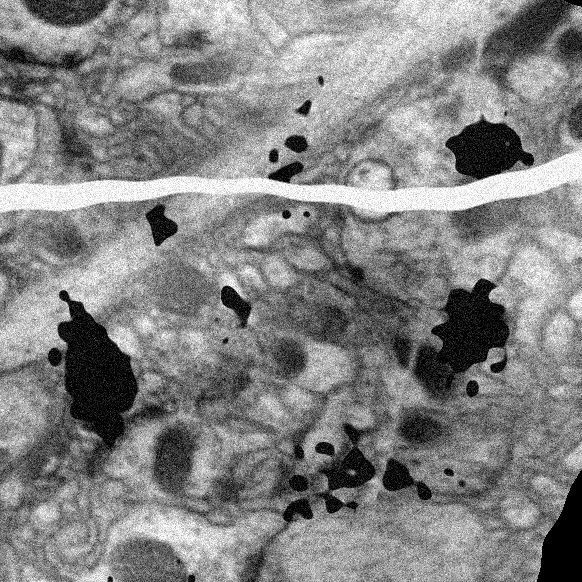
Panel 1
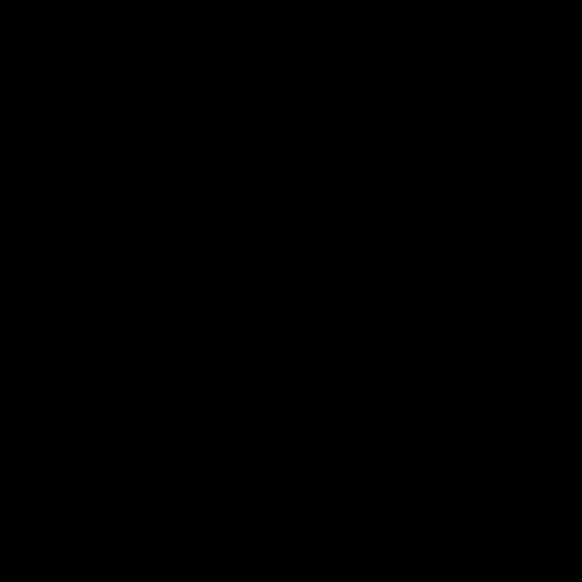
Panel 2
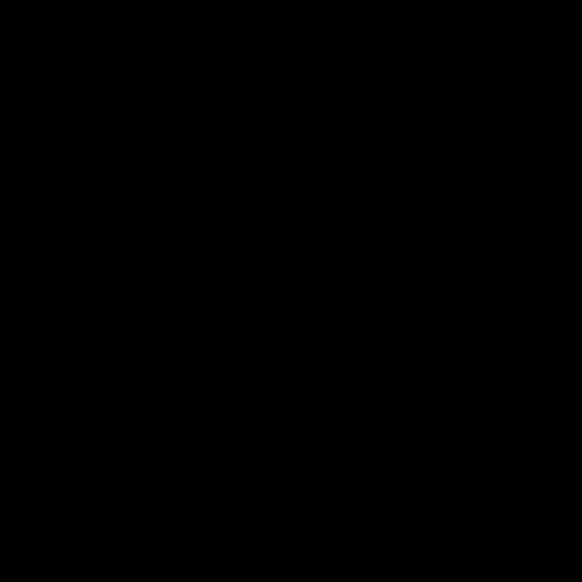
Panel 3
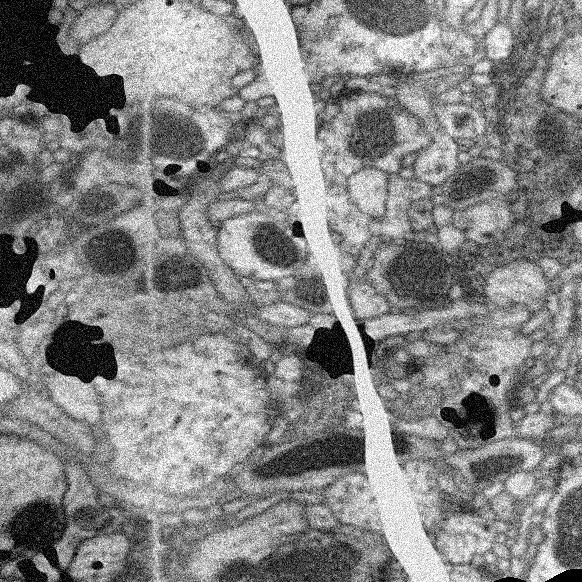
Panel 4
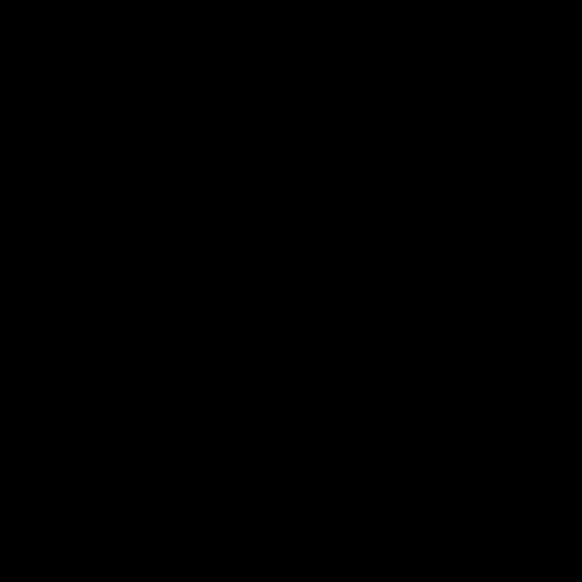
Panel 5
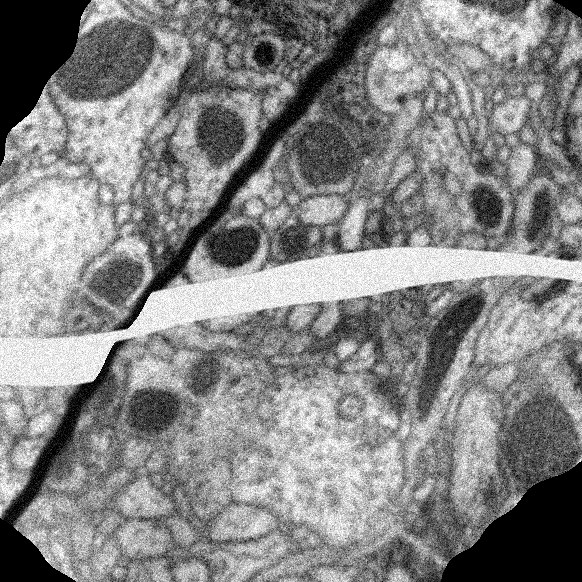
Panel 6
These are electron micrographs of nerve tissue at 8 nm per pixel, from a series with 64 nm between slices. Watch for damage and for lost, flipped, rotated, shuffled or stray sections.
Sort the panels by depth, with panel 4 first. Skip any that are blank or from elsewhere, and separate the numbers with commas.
4, 6, 1

